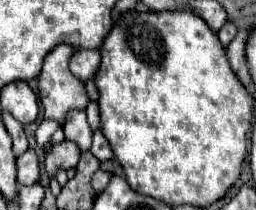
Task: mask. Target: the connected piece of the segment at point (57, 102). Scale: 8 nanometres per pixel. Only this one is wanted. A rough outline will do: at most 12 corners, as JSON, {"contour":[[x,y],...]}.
{"contour":[[54,46],[38,76],[46,120],[64,124],[86,108],[82,80],[70,74],[74,48]]}

